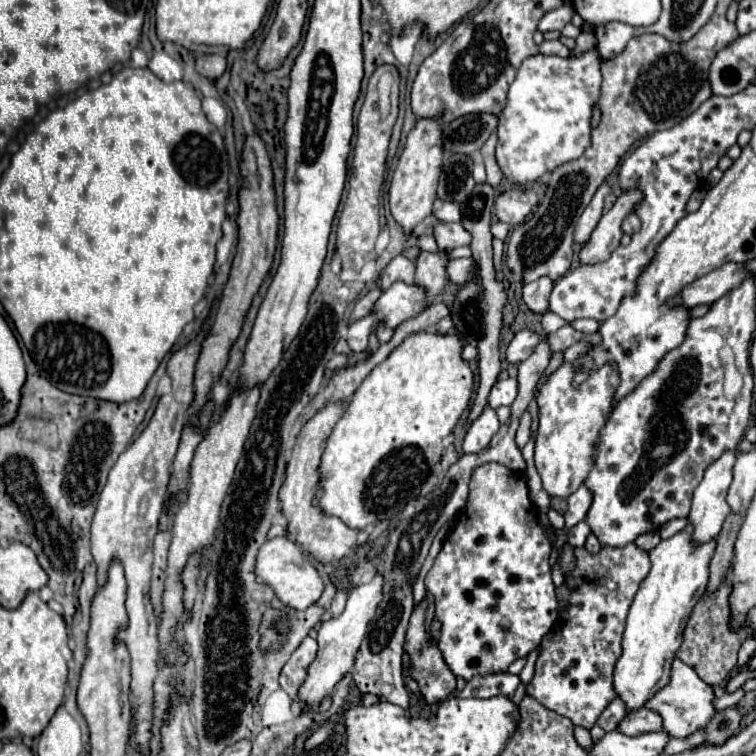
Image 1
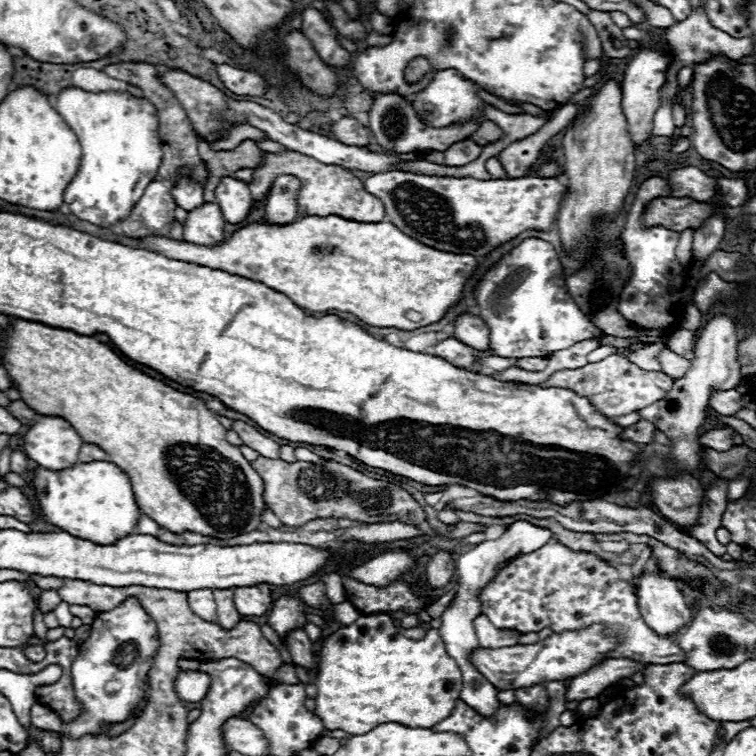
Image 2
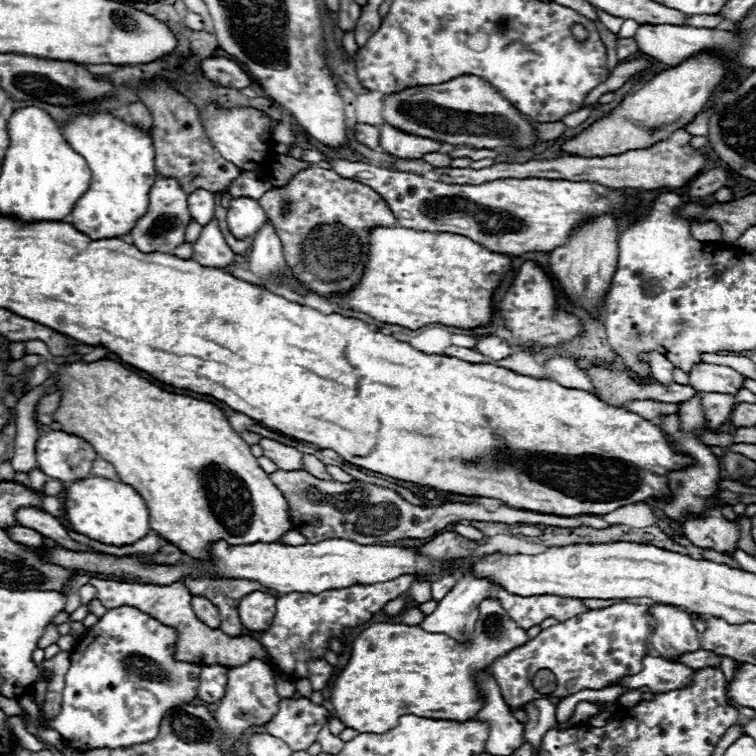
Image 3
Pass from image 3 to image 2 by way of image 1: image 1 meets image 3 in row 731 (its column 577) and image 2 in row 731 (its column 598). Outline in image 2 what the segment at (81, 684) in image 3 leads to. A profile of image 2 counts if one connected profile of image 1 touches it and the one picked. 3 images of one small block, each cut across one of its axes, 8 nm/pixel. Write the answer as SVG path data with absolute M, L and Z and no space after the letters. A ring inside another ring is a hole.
M130 598L112 612L96 614L94 622L90 624L90 636L78 646L78 656L72 664L72 682L76 698L80 698L84 704L84 714L78 720L64 724L60 718L56 718L56 714L52 714L52 710L34 704L30 710L32 724L78 738L82 734L98 732L100 724L124 722L144 696L144 682L156 648L154 634L156 622L140 608L136 598Z

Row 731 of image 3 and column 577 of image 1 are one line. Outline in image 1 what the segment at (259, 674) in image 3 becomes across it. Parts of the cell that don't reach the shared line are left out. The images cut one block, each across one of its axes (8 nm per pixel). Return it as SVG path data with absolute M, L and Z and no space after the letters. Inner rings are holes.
M604 182L604 184L598 188L598 192L594 194L592 202L590 202L590 204L586 206L586 210L582 212L582 216L580 216L578 224L576 224L576 230L574 230L574 246L582 246L582 244L586 244L586 240L590 238L592 230L596 228L596 224L598 224L598 220L600 220L600 216L602 216L604 198L606 198L608 192L610 192L610 186Z

